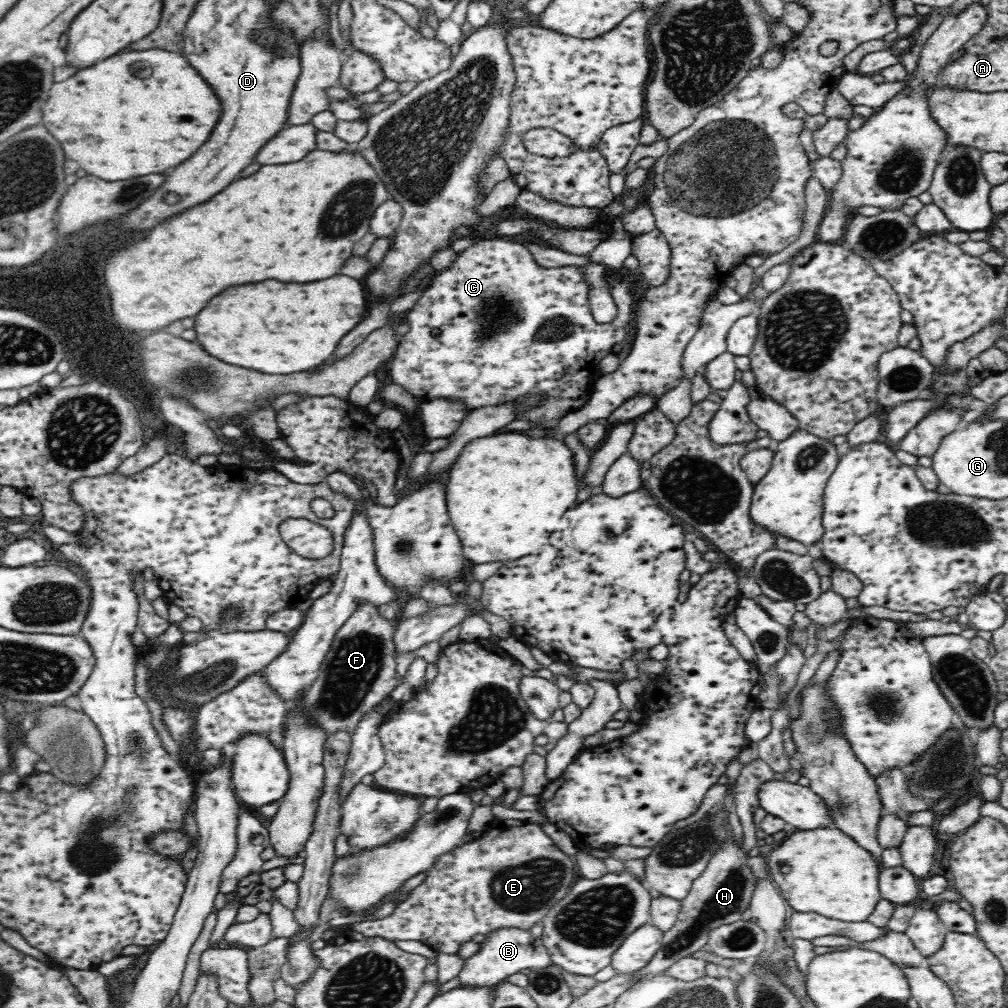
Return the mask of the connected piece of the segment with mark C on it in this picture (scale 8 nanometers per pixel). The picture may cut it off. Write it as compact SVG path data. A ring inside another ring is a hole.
M484 239L478 240L473 245L464 249L457 256L457 260L447 270L437 273L431 285L423 292L418 302L407 312L407 320L410 322L410 330L401 337L401 342L396 348L396 354L390 361L390 378L392 383L404 388L408 394L418 399L420 404L433 401L460 401L466 406L468 412L489 408L489 406L503 406L522 403L529 397L544 396L540 400L540 405L534 405L534 408L528 410L518 410L514 412L514 421L526 421L536 425L538 429L551 429L556 427L559 421L569 413L579 410L586 406L590 401L593 387L597 382L596 378L602 375L600 371L600 361L607 355L612 353L612 347L626 338L626 330L630 328L630 319L633 316L632 306L634 306L634 293L641 291L642 284L634 279L633 281L621 281L616 286L610 286L612 289L612 297L617 306L616 316L608 322L596 322L588 300L588 287L583 281L582 275L579 273L578 266L567 266L561 268L543 268L540 267L535 258L532 257L528 247L522 243L513 240ZM431 328L439 328L442 333L441 337L432 337L430 335Z

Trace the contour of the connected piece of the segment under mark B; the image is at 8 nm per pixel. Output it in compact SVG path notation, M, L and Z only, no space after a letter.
M496 928L484 934L484 942L479 946L478 951L463 960L462 970L459 972L460 985L491 985L526 969L553 964L542 940L536 940L529 931L520 928Z

